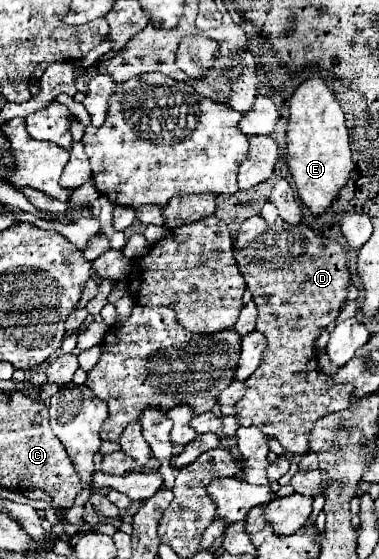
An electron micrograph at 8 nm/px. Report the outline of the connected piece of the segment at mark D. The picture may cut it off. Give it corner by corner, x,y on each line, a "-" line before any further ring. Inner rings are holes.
251,216
241,222
241,228
235,238
233,256
247,282
247,290
253,294
253,302
259,312
257,330
267,338
263,362
259,364
255,374
245,380
247,392
235,404
239,424
257,426
265,434
265,438
277,438
285,450
293,454
305,454
309,448
307,438
315,422
321,416
345,410
351,404
353,386
335,384
333,376
327,376
317,370
317,358
313,358
315,340
339,316
341,302
345,300
347,288
351,284
351,274
347,268
347,250
337,240
323,238
305,224
293,226
287,222
277,222
275,226
269,226
261,216

